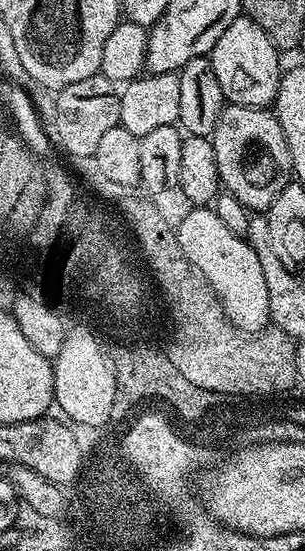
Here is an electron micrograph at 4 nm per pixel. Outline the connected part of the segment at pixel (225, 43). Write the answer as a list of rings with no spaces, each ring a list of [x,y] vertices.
[[[247,16],[237,17],[235,23],[231,23],[231,27],[223,31],[223,35],[219,35],[219,43],[215,43],[211,54],[215,75],[219,78],[219,87],[223,87],[226,102],[231,105],[272,106],[277,100],[277,88],[283,76],[281,61],[277,57],[280,57],[279,50],[271,43],[271,39],[267,39],[263,27],[259,27],[259,23]]]

